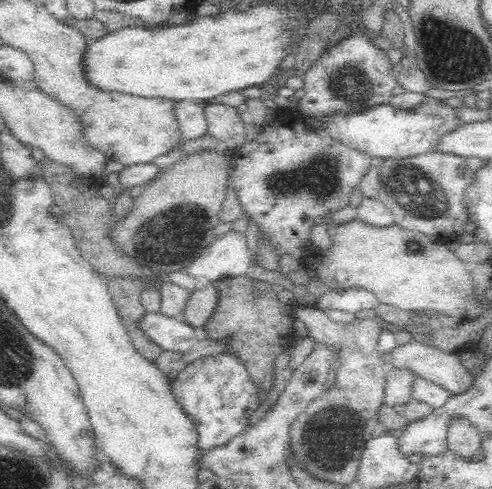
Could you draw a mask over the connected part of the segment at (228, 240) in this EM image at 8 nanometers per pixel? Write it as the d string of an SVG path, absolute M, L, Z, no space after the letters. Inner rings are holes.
M230 230L221 237L216 236L208 248L204 248L204 252L190 262L184 273L190 278L204 278L214 283L244 276L252 264L244 234Z

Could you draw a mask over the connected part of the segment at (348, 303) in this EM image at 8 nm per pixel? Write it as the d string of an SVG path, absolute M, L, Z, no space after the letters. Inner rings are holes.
M352 286L352 288L343 291L324 292L318 298L318 305L321 310L330 305L333 308L343 309L352 314L356 314L361 309L375 308L378 302L378 297L363 286Z

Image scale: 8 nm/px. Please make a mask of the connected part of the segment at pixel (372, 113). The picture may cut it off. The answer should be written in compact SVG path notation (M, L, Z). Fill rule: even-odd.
M426 98L422 100L422 102L418 102L416 106L408 107L408 108L400 108L399 106L392 106L389 102L388 103L380 103L379 105L371 106L370 109L364 110L363 113L350 113L350 114L336 114L336 115L328 115L327 117L324 116L325 121L328 121L325 124L325 129L328 130L328 133L334 137L334 139L338 139L338 141L342 142L344 145L348 147L354 148L356 150L360 150L364 153L370 154L372 157L379 157L382 159L390 158L390 159L398 159L402 160L404 158L413 158L418 156L426 156L426 154L432 154L432 152L438 152L438 148L440 148L440 144L442 144L442 140L444 138L448 138L448 136L452 136L452 132L456 132L456 130L460 130L462 126L466 126L468 122L462 119L462 115L460 115L459 108L456 109L450 106L446 99L436 99L436 98Z

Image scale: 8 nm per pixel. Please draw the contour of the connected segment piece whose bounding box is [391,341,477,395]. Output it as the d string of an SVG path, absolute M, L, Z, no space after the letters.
M413 341L393 352L391 366L411 366L422 379L441 384L453 395L470 390L476 382L470 369L464 368L453 353L441 351L426 342Z

